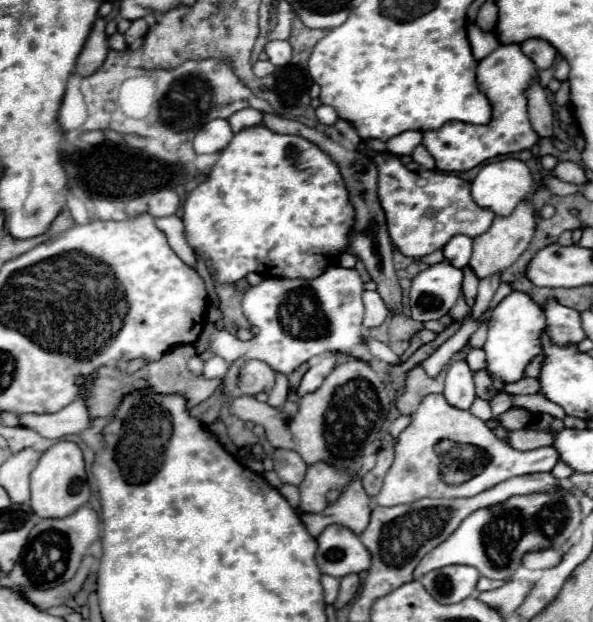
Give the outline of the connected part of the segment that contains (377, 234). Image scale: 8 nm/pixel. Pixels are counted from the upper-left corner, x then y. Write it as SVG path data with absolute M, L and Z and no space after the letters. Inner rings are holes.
M263 114L263 124L267 128L271 128L273 132L279 132L279 134L297 134L297 136L303 136L303 138L311 140L313 144L317 144L319 148L323 148L323 152L327 152L339 164L341 174L343 174L343 180L345 180L345 186L349 190L349 200L355 206L355 226L351 230L351 248L349 248L349 252L355 254L359 260L363 260L367 272L377 282L379 296L383 298L383 302L387 304L387 308L391 312L389 340L391 342L397 342L397 340L411 342L423 330L423 324L407 318L403 314L403 308L401 308L401 286L399 286L399 280L397 280L397 274L395 274L395 268L393 268L393 260L391 260L393 246L391 246L391 240L389 240L389 234L387 234L387 224L385 224L383 208L379 208L379 200L377 200L377 168L371 162L371 158L365 156L365 154L361 154L361 152L357 152L357 150L343 148L341 144L333 142L325 134L321 134L315 128L309 128L309 126L297 122L297 120L281 118L281 116L275 116L275 114Z

